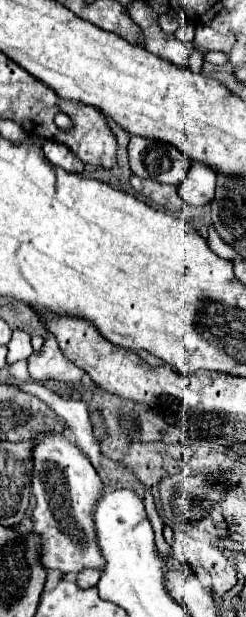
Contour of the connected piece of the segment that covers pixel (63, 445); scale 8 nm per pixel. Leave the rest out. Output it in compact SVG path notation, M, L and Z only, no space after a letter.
M45 429L33 439L31 461L31 493L35 497L33 531L43 537L41 561L47 569L61 569L65 575L79 573L87 567L103 569L91 519L91 509L103 489L103 483L91 461L73 441L69 441L65 433L57 433L55 429Z

